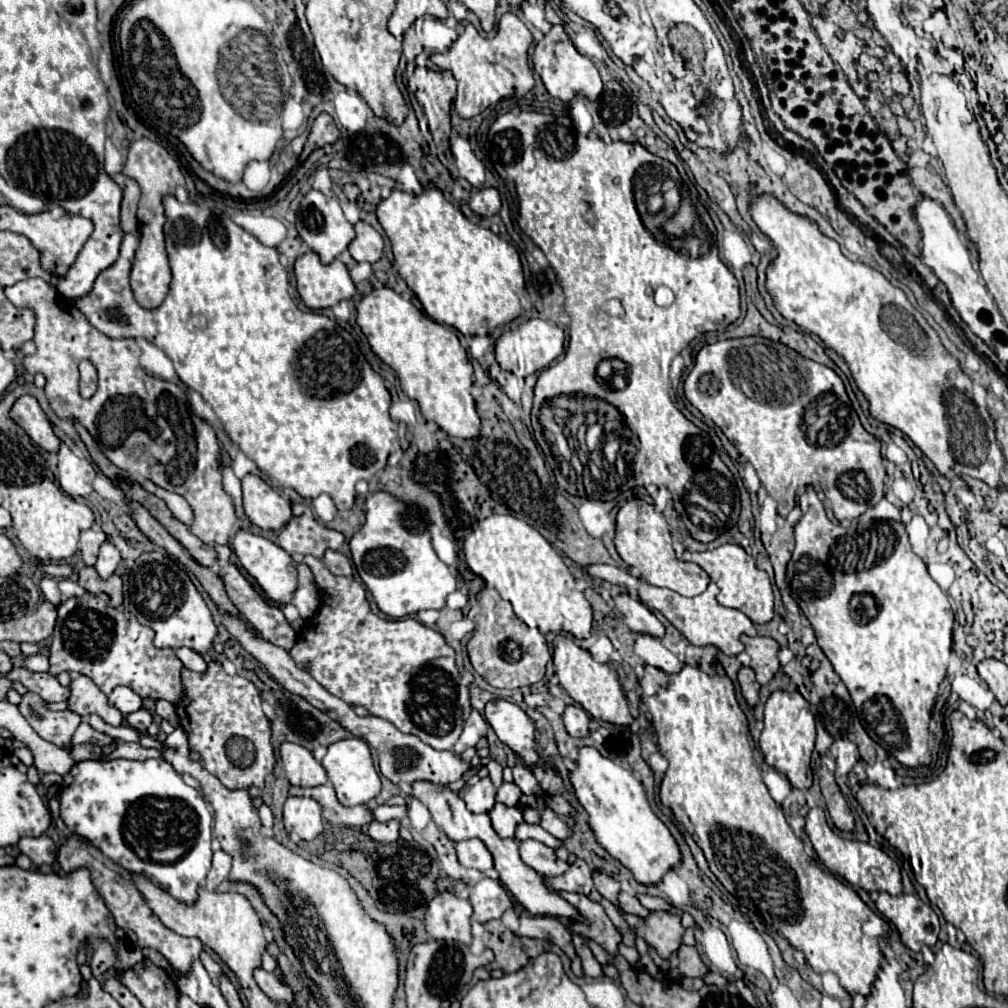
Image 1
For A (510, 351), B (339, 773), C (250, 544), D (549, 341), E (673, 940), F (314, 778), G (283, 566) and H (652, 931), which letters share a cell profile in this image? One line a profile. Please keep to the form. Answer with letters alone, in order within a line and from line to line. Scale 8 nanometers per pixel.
A D
B
C G
E H
F

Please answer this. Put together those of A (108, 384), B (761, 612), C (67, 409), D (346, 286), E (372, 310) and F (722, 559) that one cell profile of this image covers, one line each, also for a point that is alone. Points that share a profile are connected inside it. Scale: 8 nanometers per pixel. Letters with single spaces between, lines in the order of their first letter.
A C
B F
D
E

